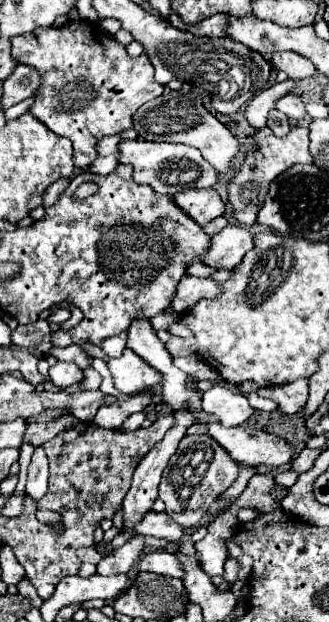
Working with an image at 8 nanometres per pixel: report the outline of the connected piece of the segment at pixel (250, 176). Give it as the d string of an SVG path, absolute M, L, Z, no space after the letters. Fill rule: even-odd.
M262 127L254 133L254 147L244 155L244 163L230 179L228 201L232 205L232 215L240 225L256 223L256 215L264 205L264 197L268 193L268 185L286 169L296 163L312 163L312 155L308 151L308 129L294 127L286 137L276 137L270 127Z

